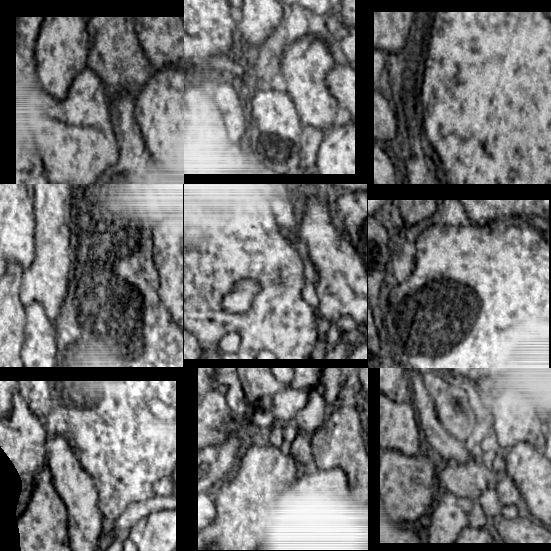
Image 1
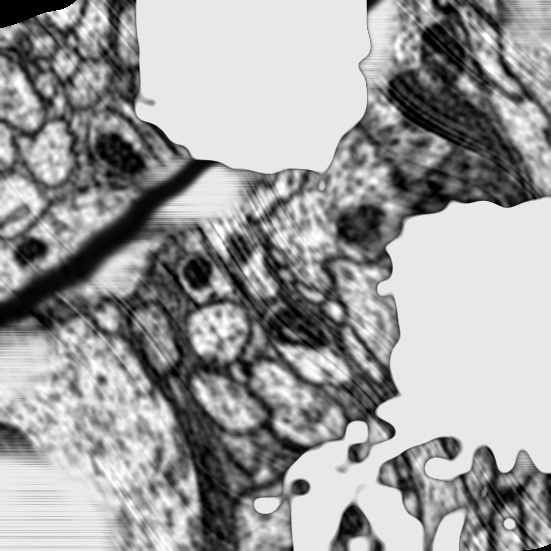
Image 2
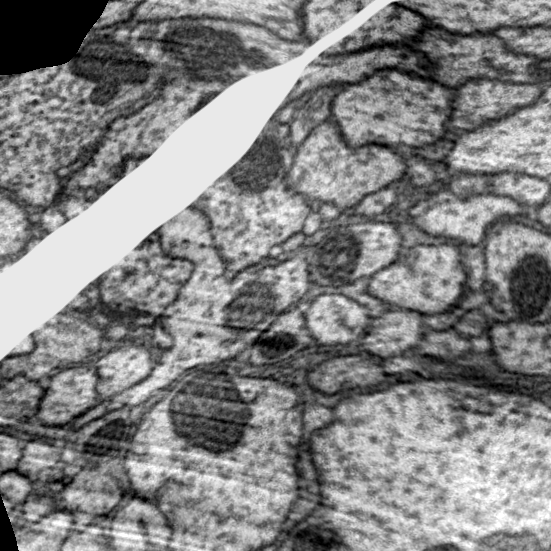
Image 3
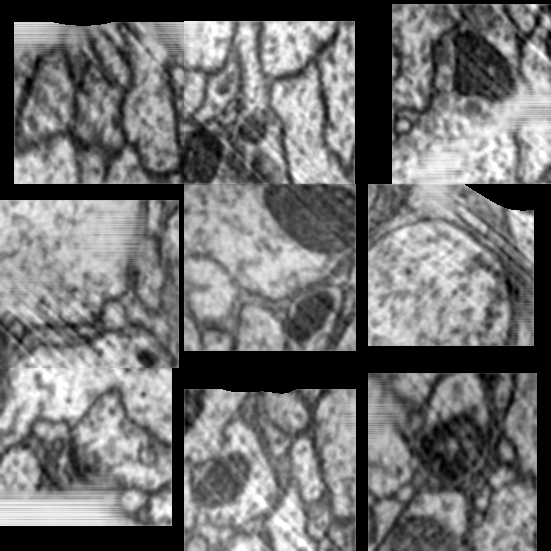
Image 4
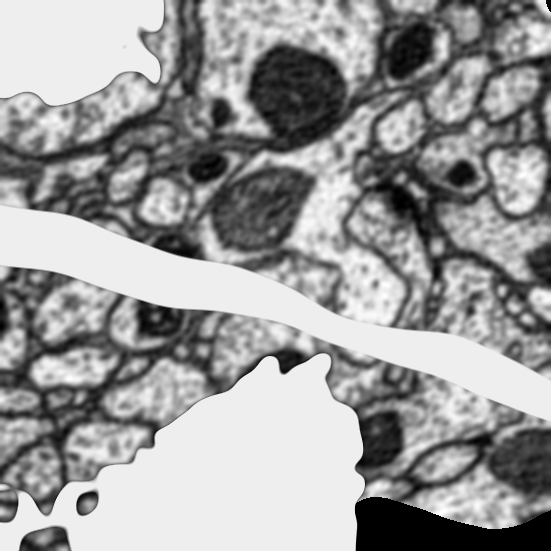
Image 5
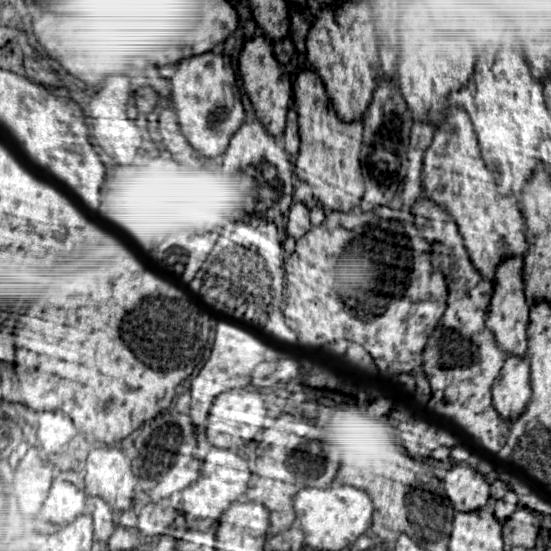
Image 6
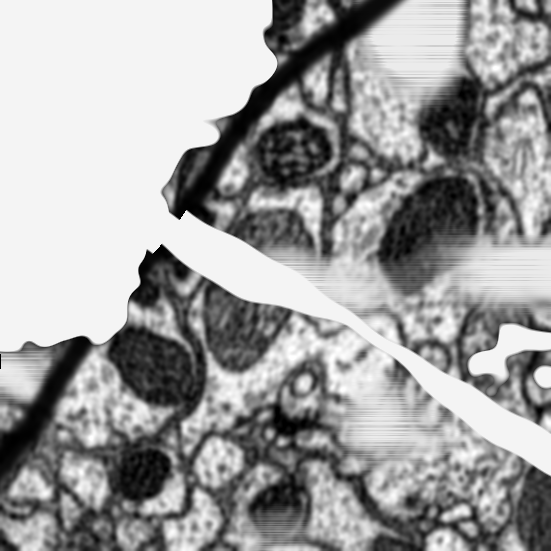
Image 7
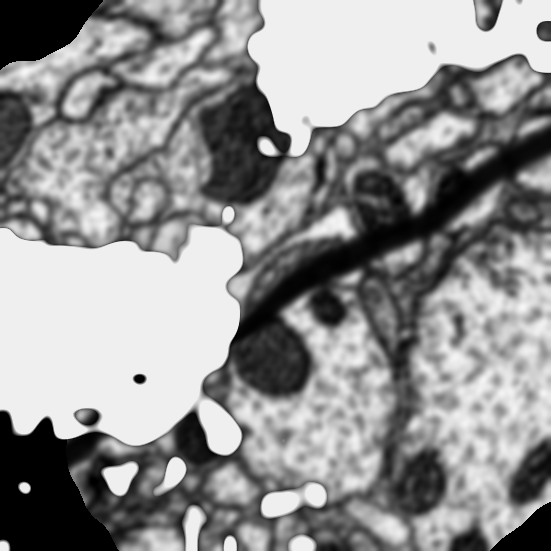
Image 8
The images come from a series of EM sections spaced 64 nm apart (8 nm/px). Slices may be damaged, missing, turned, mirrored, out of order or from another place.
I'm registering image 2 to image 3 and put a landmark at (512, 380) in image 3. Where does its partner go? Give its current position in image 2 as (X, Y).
(223, 524)

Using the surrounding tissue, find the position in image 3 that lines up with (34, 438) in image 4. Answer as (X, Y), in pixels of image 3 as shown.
(153, 346)

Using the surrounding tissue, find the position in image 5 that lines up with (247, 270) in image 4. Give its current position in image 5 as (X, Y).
(350, 0)

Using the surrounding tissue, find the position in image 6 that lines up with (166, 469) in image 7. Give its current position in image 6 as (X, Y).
(183, 439)

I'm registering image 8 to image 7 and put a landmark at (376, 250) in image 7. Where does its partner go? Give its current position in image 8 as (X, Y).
(263, 201)

